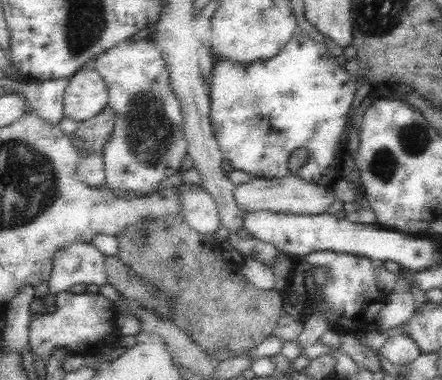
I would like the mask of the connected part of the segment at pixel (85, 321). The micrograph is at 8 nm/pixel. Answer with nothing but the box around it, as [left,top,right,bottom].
[28,291,118,359]

